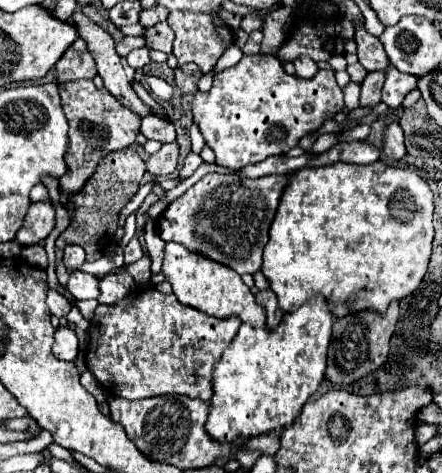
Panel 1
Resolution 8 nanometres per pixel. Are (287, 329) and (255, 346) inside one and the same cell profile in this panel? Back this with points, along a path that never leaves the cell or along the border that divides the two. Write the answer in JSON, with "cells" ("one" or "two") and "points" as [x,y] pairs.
{"cells":"one","points":[[284,344],[273,350]]}

